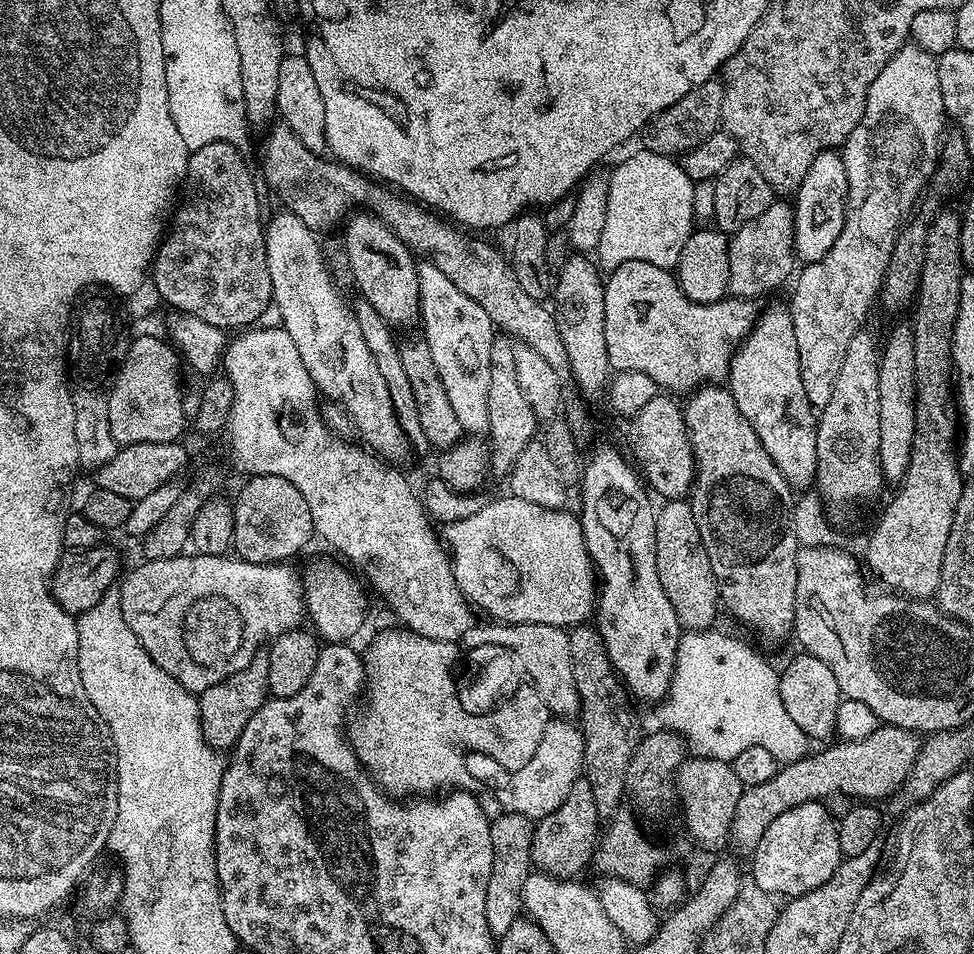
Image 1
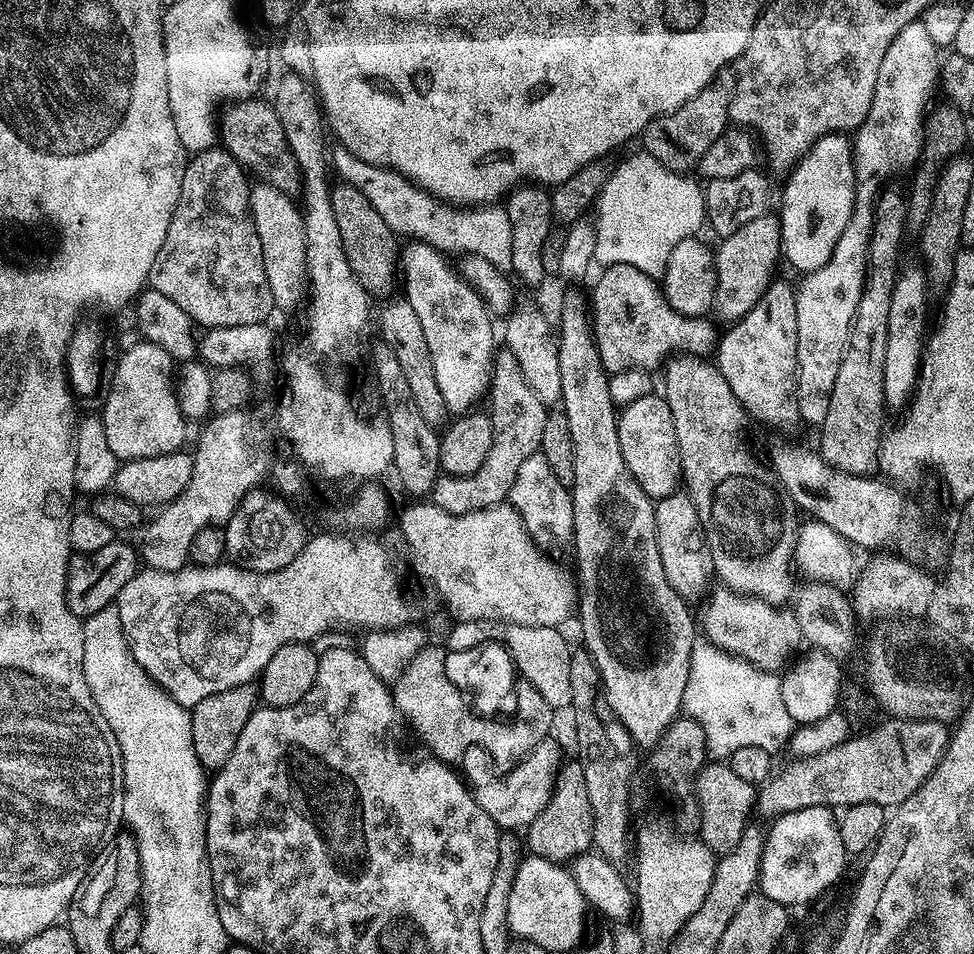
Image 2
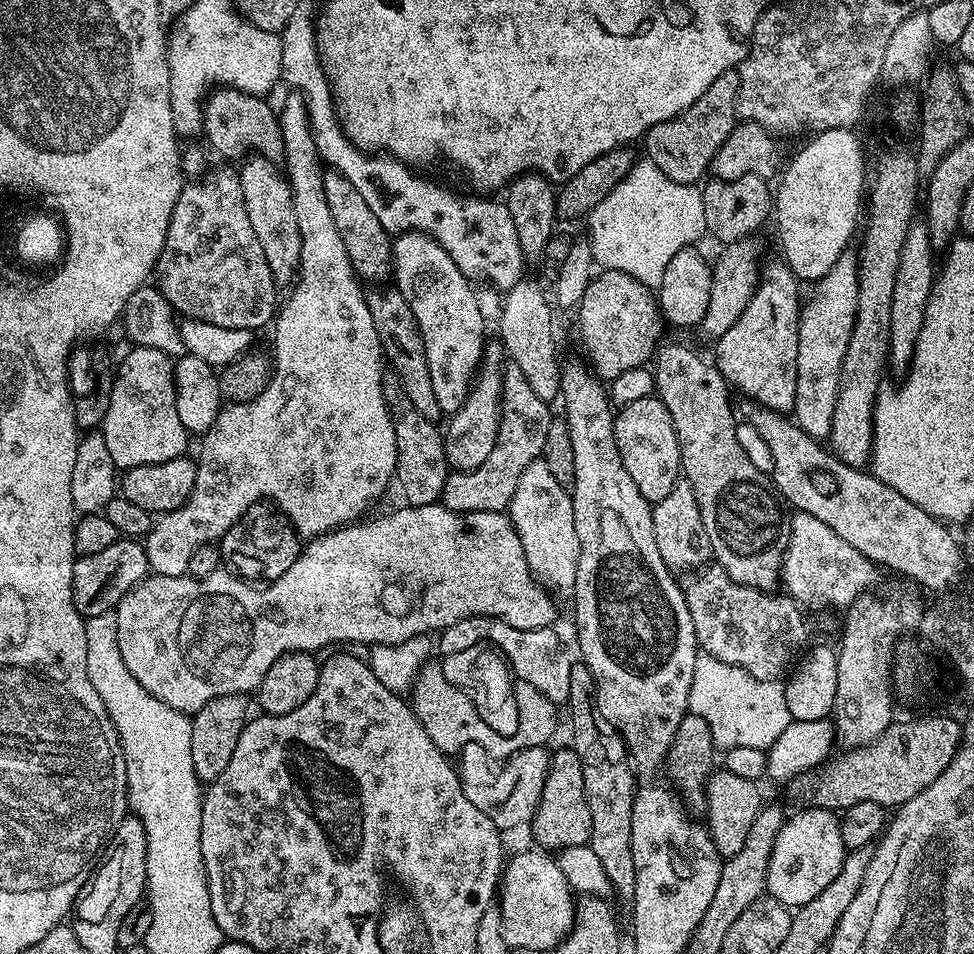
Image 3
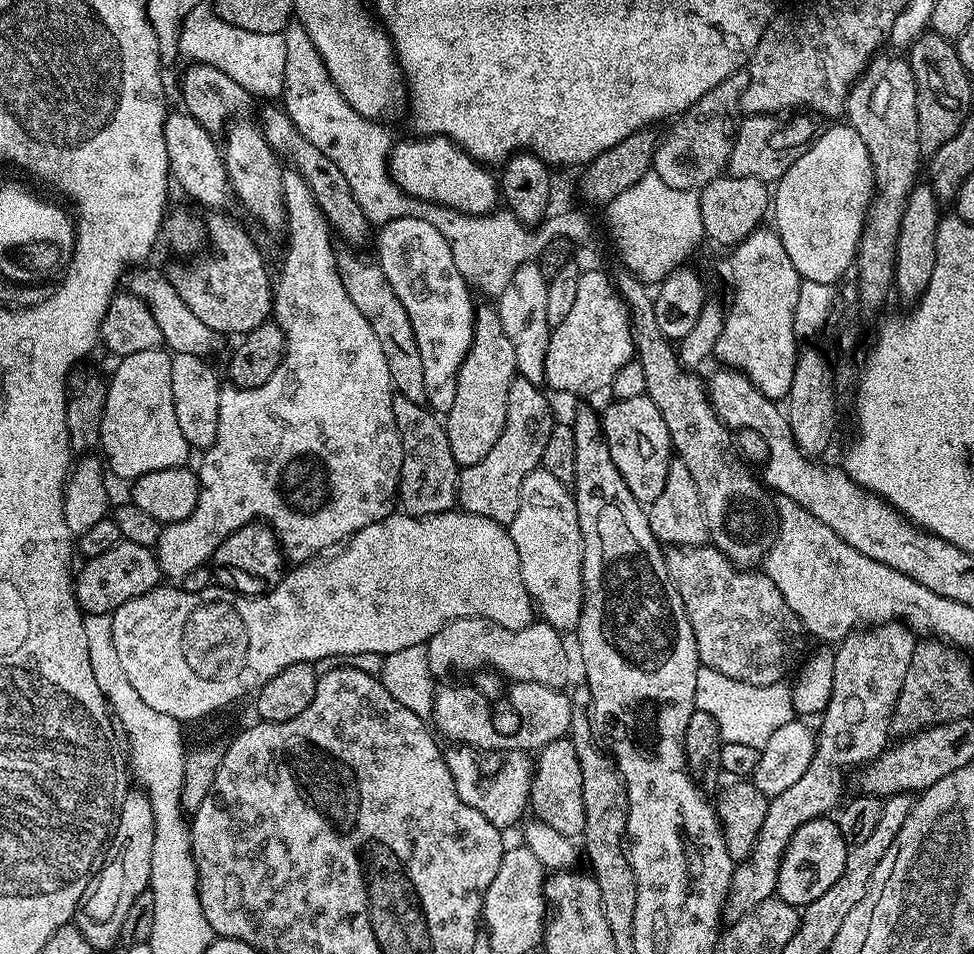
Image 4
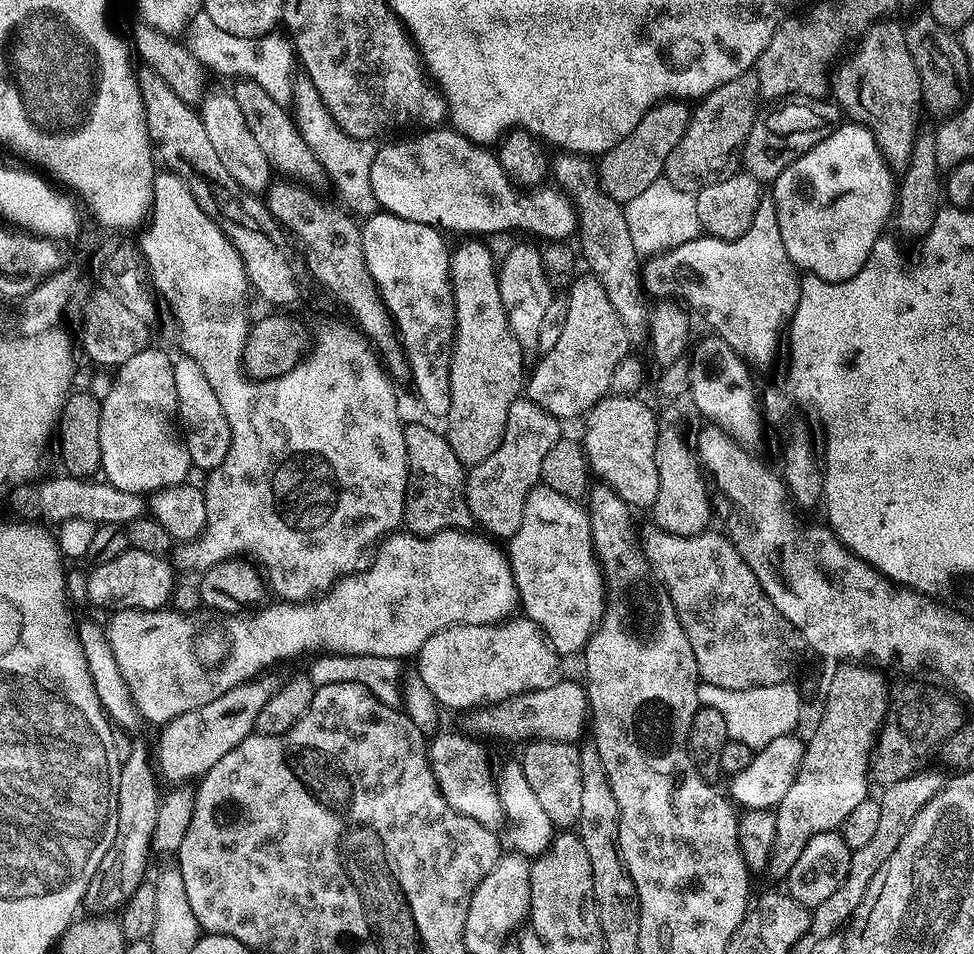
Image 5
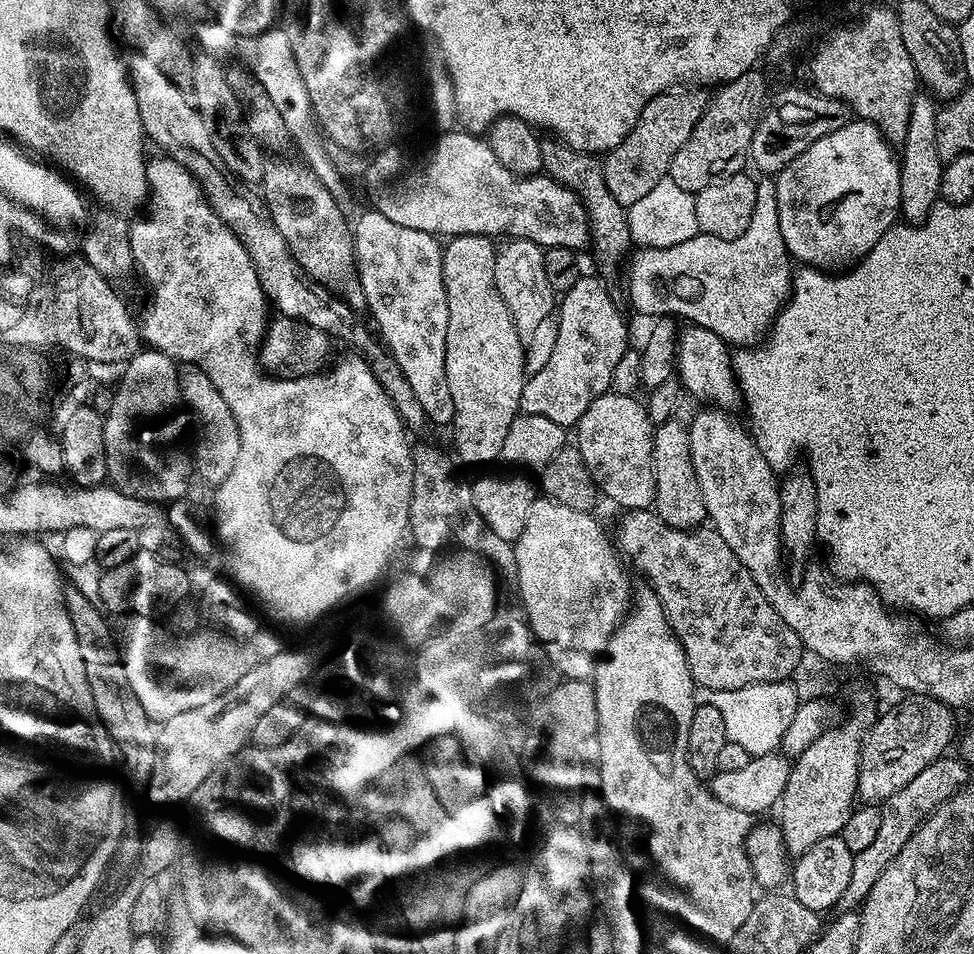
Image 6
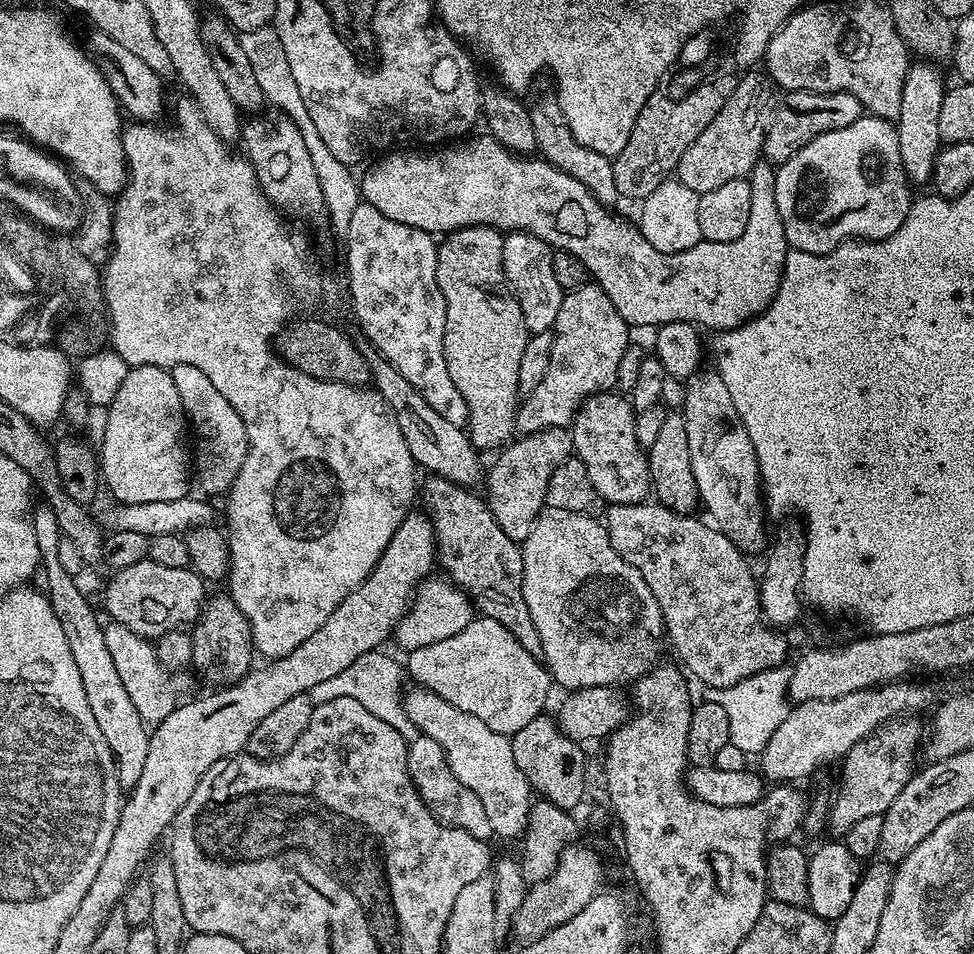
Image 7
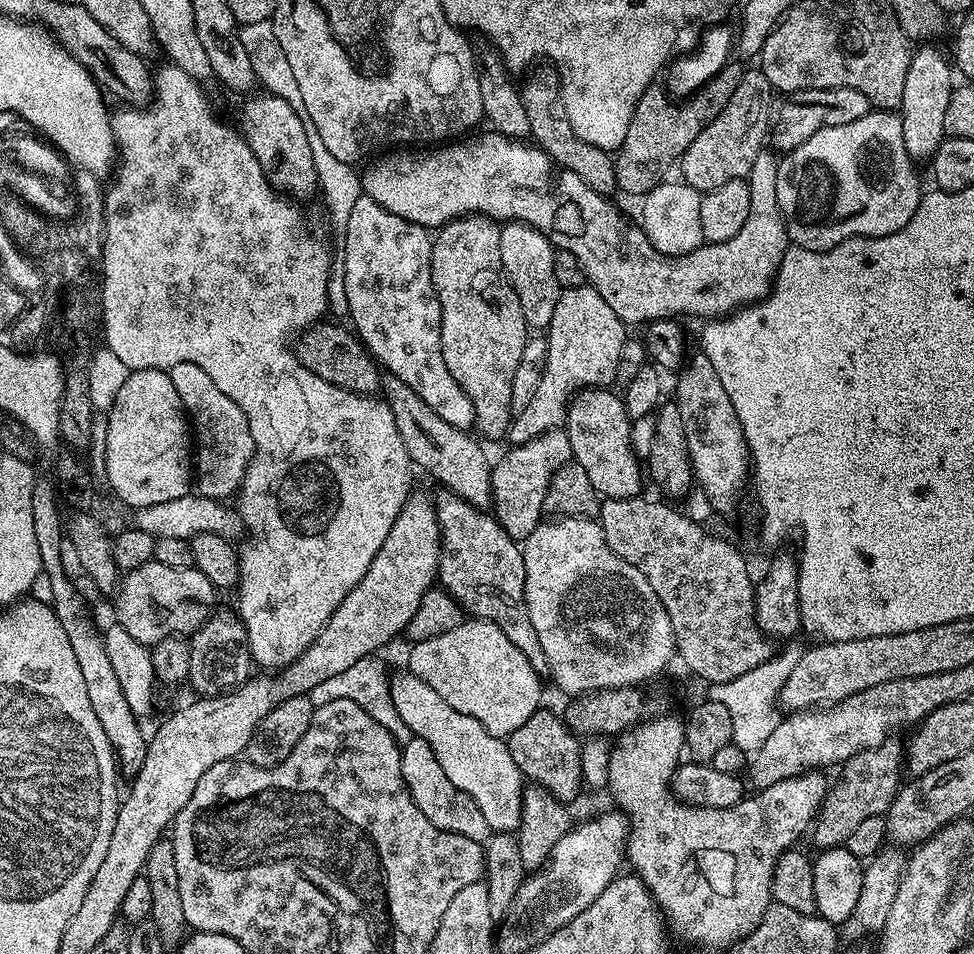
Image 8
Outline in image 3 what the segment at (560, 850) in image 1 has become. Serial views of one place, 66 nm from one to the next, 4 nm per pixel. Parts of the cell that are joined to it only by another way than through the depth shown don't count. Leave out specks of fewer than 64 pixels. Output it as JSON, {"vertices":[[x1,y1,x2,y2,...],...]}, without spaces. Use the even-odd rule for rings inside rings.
{"vertices":[[564,746,550,756,546,786,535,816,530,821,532,836,544,850,561,850,588,844,590,838,590,806,586,802,586,781,582,778,582,762,571,746]]}

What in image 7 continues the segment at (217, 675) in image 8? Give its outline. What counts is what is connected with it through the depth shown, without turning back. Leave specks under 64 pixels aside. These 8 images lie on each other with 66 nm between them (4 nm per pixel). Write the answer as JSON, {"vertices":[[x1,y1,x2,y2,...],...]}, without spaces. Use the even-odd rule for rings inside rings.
{"vertices":[[231,595,207,597,199,620,191,625,192,662,191,667,205,680,208,686,237,684,248,675,253,667,254,649,252,631,242,610,232,601]]}

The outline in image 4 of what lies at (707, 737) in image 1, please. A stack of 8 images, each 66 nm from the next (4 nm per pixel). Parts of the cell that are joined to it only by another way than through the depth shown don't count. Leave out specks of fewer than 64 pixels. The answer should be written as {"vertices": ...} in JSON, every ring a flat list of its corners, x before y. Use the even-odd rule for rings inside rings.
{"vertices":[[703,666,698,670,696,710,710,714,710,718,718,722,721,741,742,742,759,749,763,748,770,734,778,730,778,726,786,726,786,722,794,719,792,690,787,683,754,686,726,678,716,670]]}

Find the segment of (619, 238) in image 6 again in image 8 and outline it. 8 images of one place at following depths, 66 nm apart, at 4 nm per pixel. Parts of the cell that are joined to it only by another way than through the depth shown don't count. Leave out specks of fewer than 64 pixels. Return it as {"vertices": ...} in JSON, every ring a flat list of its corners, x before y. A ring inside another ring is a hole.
{"vertices":[[550,62,541,64,544,64,541,68,533,67,527,73,529,76,525,78,524,84,522,80,519,85,520,97,526,106,526,118,530,122,531,139,537,148,544,151,556,163,557,168,578,174,578,178,582,178,582,182,586,182,586,186,590,186,596,192,615,193,617,191,615,159,598,146,590,146,590,142,582,142,582,138,574,134,574,126,570,126,570,118,564,109,560,71]]}

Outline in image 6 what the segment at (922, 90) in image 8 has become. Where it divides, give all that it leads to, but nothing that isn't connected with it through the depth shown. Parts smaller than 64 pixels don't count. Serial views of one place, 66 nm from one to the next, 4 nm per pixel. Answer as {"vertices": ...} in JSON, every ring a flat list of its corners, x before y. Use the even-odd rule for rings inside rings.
{"vertices":[[918,94,910,106,910,126,902,145,900,161,900,216,907,223,922,224,932,207,940,200,945,161,938,154,936,114,938,104,931,95]]}

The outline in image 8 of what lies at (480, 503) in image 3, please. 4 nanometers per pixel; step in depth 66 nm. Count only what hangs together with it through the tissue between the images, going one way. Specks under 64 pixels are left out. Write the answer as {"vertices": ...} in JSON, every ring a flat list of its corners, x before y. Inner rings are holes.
{"vertices":[[558,427,507,450,509,452,500,461,495,461,492,470,492,508,496,521,502,530,506,530,508,537,523,542,542,523,550,478,554,478,560,467,572,460,572,447,567,431]]}

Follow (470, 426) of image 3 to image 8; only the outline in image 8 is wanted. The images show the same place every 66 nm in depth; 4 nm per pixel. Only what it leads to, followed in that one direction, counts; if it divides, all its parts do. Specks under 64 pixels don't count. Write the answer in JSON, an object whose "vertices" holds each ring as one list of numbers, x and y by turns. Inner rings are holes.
{"vertices":[[465,214,441,224,432,242,432,281,442,310,442,358,446,362,446,370,454,374,454,382,466,390,474,406,475,431,481,437,489,436,492,440,499,436,501,439,507,433,514,414,511,410,511,382,514,370,518,370,518,362,522,359,522,350,526,350,526,342,530,338,518,294,509,284,502,266,500,230,501,225,490,216]]}

